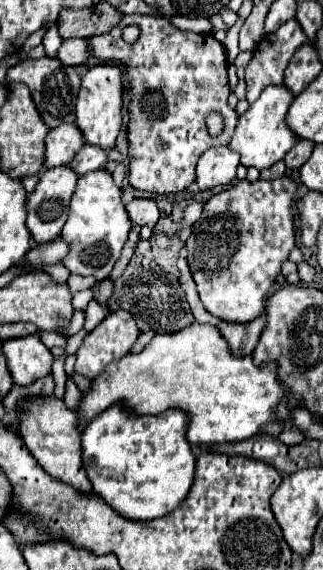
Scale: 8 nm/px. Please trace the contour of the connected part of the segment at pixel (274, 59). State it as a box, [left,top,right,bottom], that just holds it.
[245,19,307,103]

